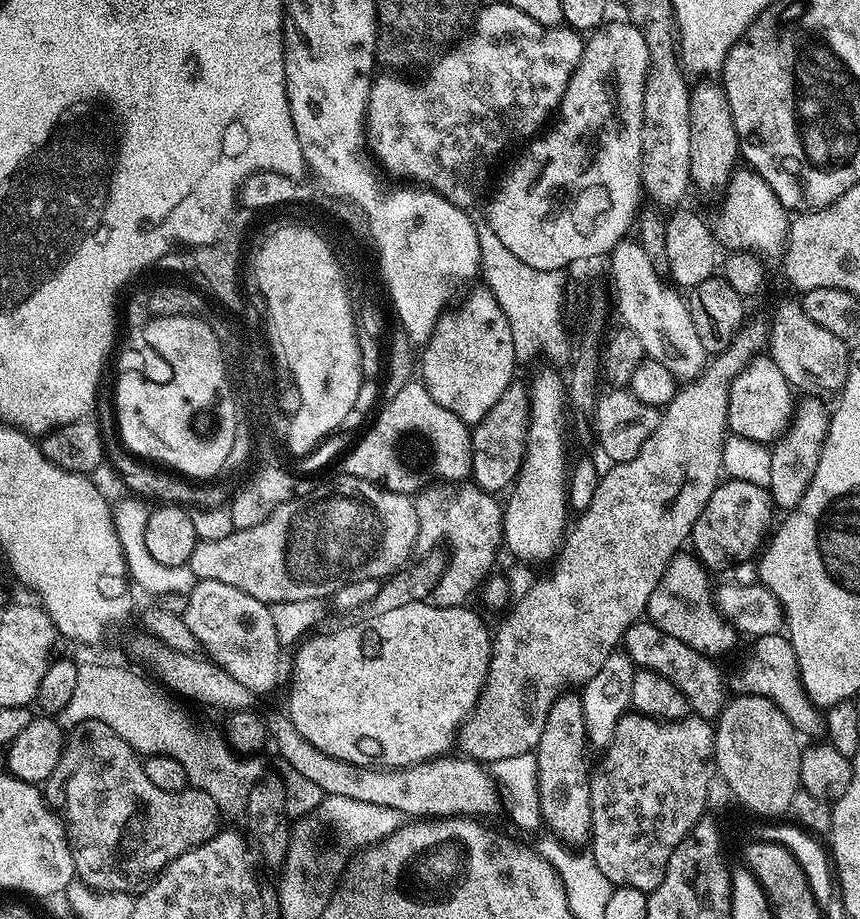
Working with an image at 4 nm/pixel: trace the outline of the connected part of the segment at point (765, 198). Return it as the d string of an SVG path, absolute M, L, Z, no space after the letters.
M737 170L732 174L732 181L728 184L726 195L728 198L724 202L724 217L718 224L718 240L721 245L729 244L727 247L732 250L757 250L759 253L772 252L783 249L788 239L788 229L790 227L790 212L778 202L778 198L770 186L751 170Z

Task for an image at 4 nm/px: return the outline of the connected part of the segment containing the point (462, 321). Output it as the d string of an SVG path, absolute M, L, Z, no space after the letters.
M480 286L477 292L469 296L464 309L457 316L450 316L441 319L432 332L432 339L423 347L418 372L420 376L424 375L421 376L422 383L428 387L428 392L434 398L434 402L438 402L438 406L446 406L446 410L453 412L463 424L475 426L486 418L489 410L502 398L502 394L506 394L506 390L514 382L515 376L512 375L518 367L514 354L514 334L510 334L510 322L506 322L502 306L498 306L492 293L484 286Z

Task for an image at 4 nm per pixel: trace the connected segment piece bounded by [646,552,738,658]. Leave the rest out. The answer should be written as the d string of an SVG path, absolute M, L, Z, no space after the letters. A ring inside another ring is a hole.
M677 553L669 564L659 586L650 594L646 614L664 633L686 642L692 649L704 655L718 658L720 654L733 648L734 640L738 636L716 609L712 586L709 586L708 576L701 566L703 563L695 555L686 553Z

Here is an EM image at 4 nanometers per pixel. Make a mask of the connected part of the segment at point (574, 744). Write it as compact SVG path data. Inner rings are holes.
M565 690L554 698L550 714L546 714L542 738L535 750L543 823L552 827L549 828L551 835L570 842L587 841L592 830L592 785L587 760L590 745L586 734L586 714L582 714L580 697L579 691Z

